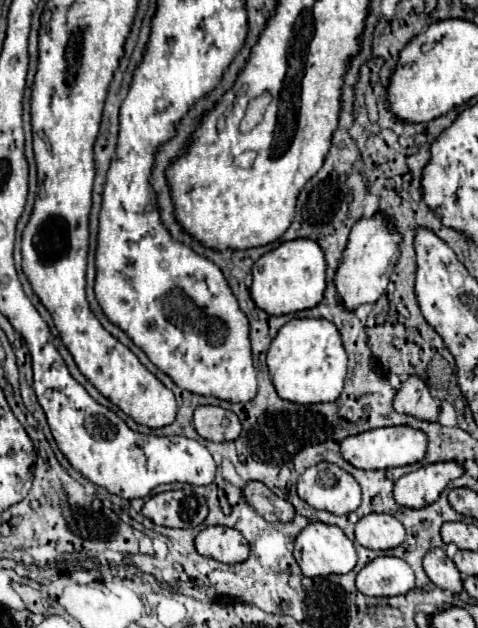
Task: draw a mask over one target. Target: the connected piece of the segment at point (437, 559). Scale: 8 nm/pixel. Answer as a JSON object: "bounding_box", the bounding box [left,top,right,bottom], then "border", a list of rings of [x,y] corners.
{"bounding_box":[422,548,462,594],"border":[[[442,548],[428,550],[426,556],[424,556],[422,566],[424,566],[424,572],[428,574],[428,578],[438,588],[448,590],[452,594],[458,594],[462,590],[462,576]]]}

